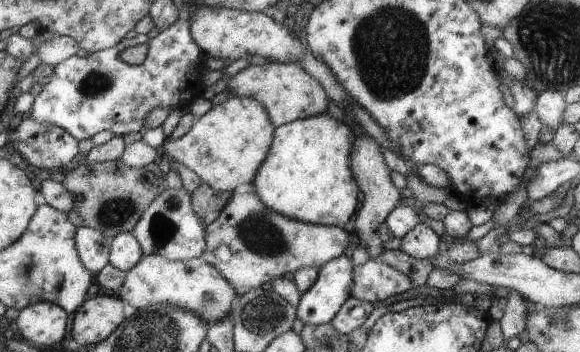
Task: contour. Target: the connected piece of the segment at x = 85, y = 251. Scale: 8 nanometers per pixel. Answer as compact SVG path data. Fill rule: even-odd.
M83 225L77 229L75 246L79 258L93 275L109 262L110 244L111 239L94 228Z

